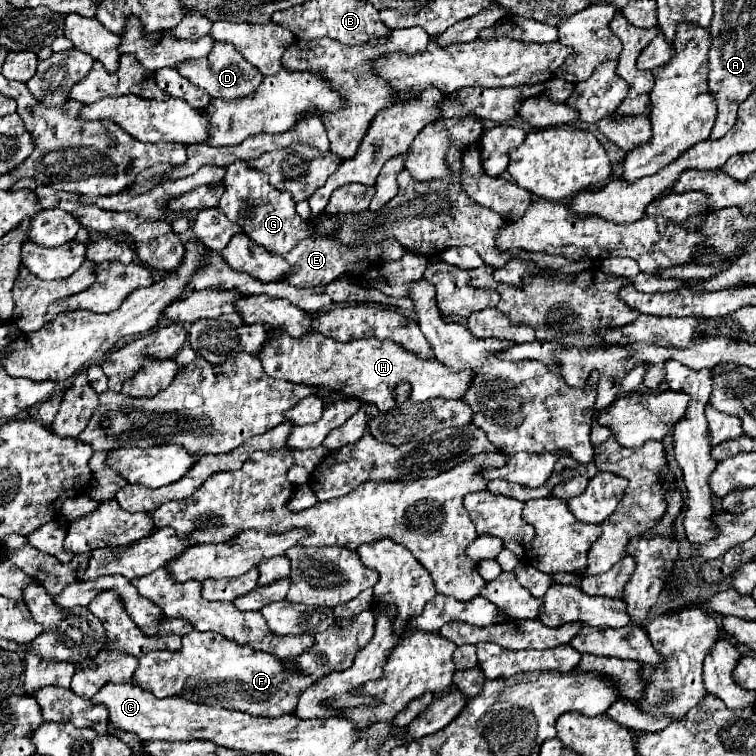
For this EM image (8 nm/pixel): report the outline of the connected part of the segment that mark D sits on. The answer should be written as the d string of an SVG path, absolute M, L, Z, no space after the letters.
M216 43L206 59L198 59L190 65L178 67L180 75L190 79L192 85L204 89L210 99L242 99L246 95L252 95L262 85L262 73L250 65L230 43Z

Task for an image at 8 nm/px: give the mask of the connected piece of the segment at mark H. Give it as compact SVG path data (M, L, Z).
M272 333L272 337L268 339L268 343L264 345L264 349L258 353L258 359L262 363L262 369L266 371L266 375L270 375L272 379L288 379L294 383L306 383L306 385L320 385L320 387L330 387L342 395L348 397L358 397L366 403L376 403L380 411L388 411L390 405L396 405L394 399L394 391L398 387L398 383L410 383L412 387L412 397L408 397L414 403L422 403L426 399L434 399L434 397L442 397L442 399L460 399L464 395L464 391L468 389L470 381L472 381L472 373L470 371L462 371L462 373L452 373L448 367L444 367L438 361L424 361L418 359L414 353L402 349L400 345L392 343L392 341L380 341L380 339L354 339L348 343L338 343L330 337L324 337L322 333L316 335L306 335L302 339L292 339L290 335L282 335L282 333Z

